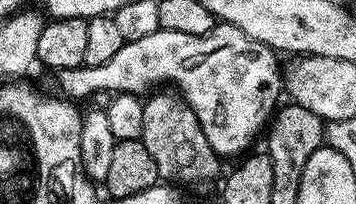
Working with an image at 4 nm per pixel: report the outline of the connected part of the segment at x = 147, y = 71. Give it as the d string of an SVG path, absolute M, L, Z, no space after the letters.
M217 23L211 31L203 35L183 35L183 31L156 29L151 35L143 35L143 39L126 41L112 59L107 59L107 63L99 63L99 67L91 67L87 64L71 67L60 70L56 77L57 85L62 89L58 90L66 98L77 103L81 103L84 97L89 97L92 93L145 95L158 87L168 86L165 84L170 81L174 85L170 86L179 91L180 96L185 98L185 102L195 113L195 119L199 119L199 127L203 135L207 135L207 143L211 143L211 147L222 158L233 156L236 158L250 148L248 145L260 131L262 134L267 122L278 108L277 96L282 96L283 93L283 69L280 64L277 66L277 60L279 57L274 50L251 39L251 35L243 35L239 27Z

